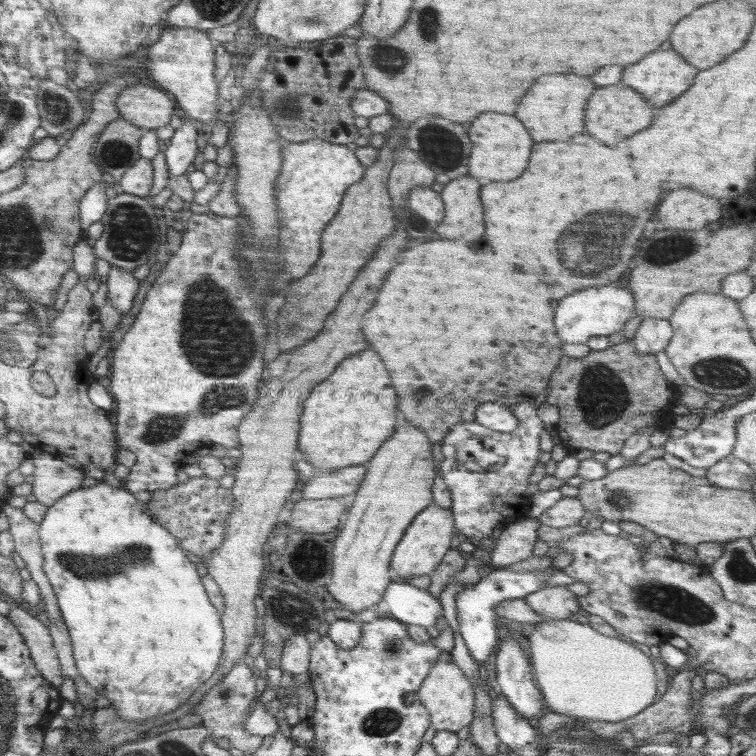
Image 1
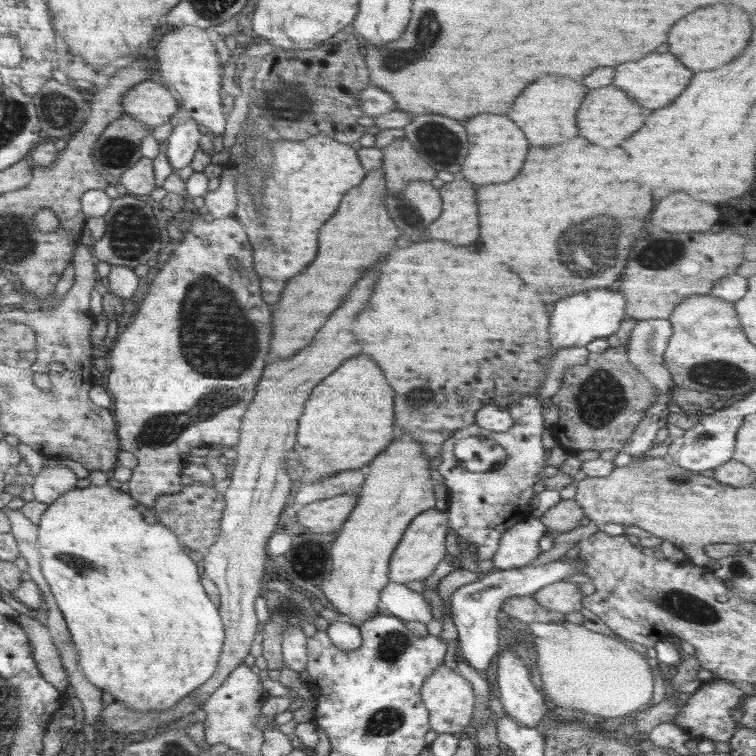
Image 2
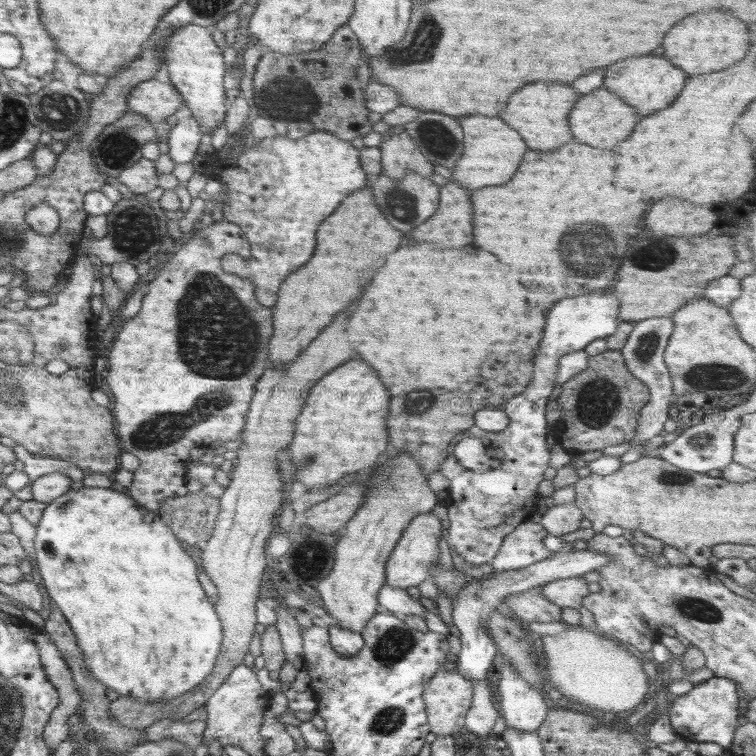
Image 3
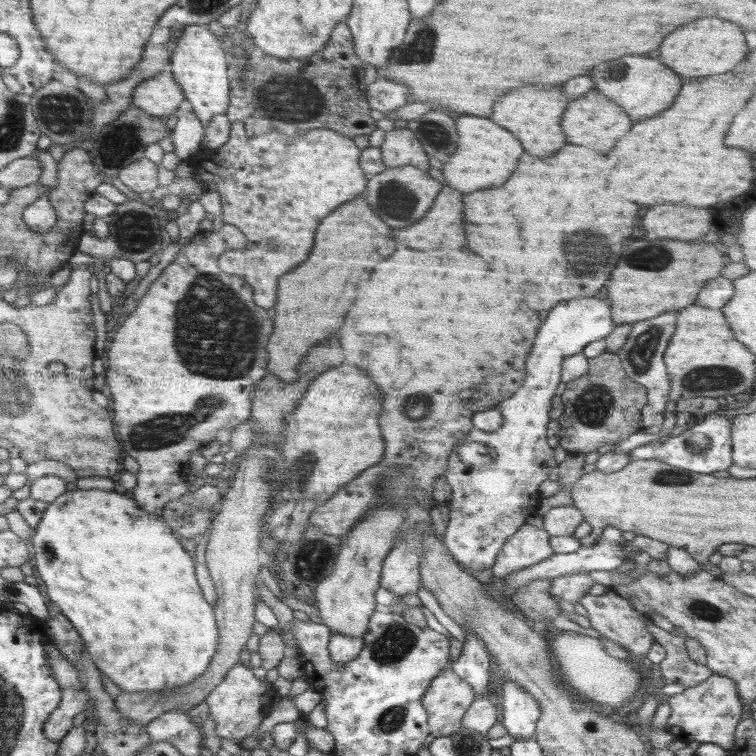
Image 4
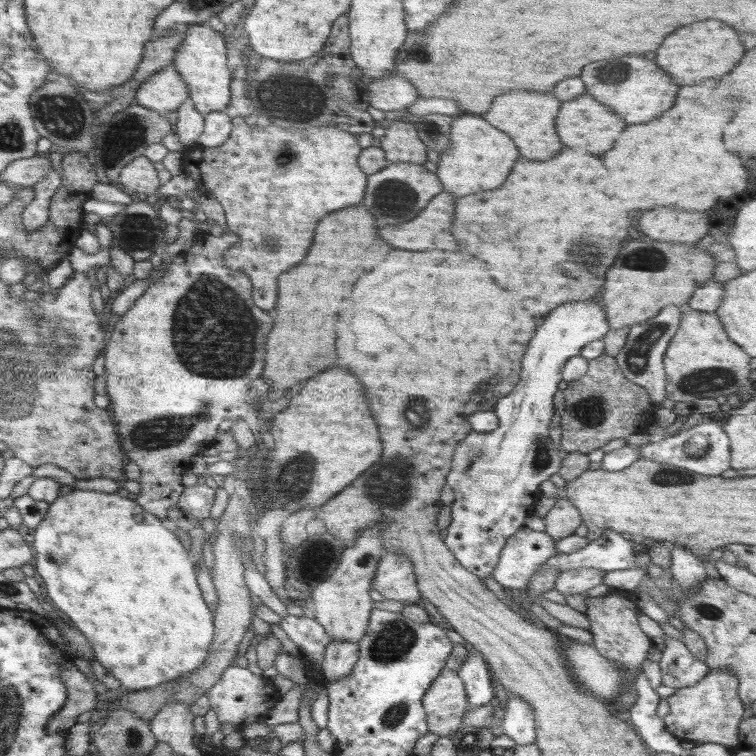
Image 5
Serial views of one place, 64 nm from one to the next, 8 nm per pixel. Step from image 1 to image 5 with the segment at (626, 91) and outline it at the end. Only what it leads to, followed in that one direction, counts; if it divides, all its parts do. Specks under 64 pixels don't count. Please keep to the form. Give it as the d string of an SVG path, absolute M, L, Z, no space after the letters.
M584 94L580 98L576 97L576 100L564 102L560 112L558 112L558 118L556 118L556 132L562 140L562 144L564 146L586 148L592 154L610 150L624 128L626 128L626 122L618 114L614 114L613 108L600 104L590 94Z

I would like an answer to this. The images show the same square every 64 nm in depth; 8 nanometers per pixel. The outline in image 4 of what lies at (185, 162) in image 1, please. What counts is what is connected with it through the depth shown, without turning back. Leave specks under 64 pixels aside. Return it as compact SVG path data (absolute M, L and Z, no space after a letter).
M188 112L177 118L176 126L171 134L174 155L180 161L188 162L188 159L200 152L205 127L193 112Z

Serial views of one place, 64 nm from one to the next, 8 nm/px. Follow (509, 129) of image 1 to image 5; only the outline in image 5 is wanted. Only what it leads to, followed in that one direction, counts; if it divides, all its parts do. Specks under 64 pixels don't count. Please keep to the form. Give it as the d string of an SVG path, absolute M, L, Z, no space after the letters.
M460 114L451 124L452 138L450 138L450 150L439 154L436 176L440 180L443 190L452 192L456 198L468 196L472 192L492 190L500 188L500 184L508 178L514 162L518 160L520 152L512 138L499 128L488 124L487 120L479 116Z

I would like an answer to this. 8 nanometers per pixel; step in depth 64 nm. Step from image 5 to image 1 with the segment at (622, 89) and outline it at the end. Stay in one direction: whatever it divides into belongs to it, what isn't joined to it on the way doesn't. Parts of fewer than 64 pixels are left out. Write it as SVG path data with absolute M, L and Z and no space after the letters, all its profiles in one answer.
M657 50L643 56L634 64L625 65L621 76L622 84L639 92L654 108L660 108L671 103L684 94L694 84L699 68L690 64L675 50Z

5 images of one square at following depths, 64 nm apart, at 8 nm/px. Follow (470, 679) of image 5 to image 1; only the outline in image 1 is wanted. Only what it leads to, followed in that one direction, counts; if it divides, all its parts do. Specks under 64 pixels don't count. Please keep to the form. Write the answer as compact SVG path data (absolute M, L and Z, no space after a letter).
M552 565L544 570L533 570L532 572L514 572L506 568L495 568L488 571L488 575L482 576L482 579L476 584L465 585L465 589L459 592L456 599L457 619L460 627L460 638L464 640L470 656L474 662L483 669L486 660L497 648L499 643L498 630L495 625L497 614L493 612L493 606L511 598L523 598L531 592L537 591L545 583L546 579L556 571L562 571L552 568Z

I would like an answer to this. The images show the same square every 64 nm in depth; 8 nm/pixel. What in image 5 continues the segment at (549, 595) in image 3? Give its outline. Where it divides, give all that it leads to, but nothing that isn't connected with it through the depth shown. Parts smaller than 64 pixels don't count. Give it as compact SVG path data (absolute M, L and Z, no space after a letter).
M575 568L562 571L555 580L556 588L562 596L586 594L587 590L603 583L604 570L597 568Z

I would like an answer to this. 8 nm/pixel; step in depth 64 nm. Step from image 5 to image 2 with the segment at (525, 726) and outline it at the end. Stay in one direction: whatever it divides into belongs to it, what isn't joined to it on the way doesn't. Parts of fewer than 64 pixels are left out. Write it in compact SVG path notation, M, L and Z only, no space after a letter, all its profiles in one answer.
M505 650L498 660L498 692L504 714L514 722L540 728L550 714L542 694L530 681L530 672L524 659L514 656L511 650Z

